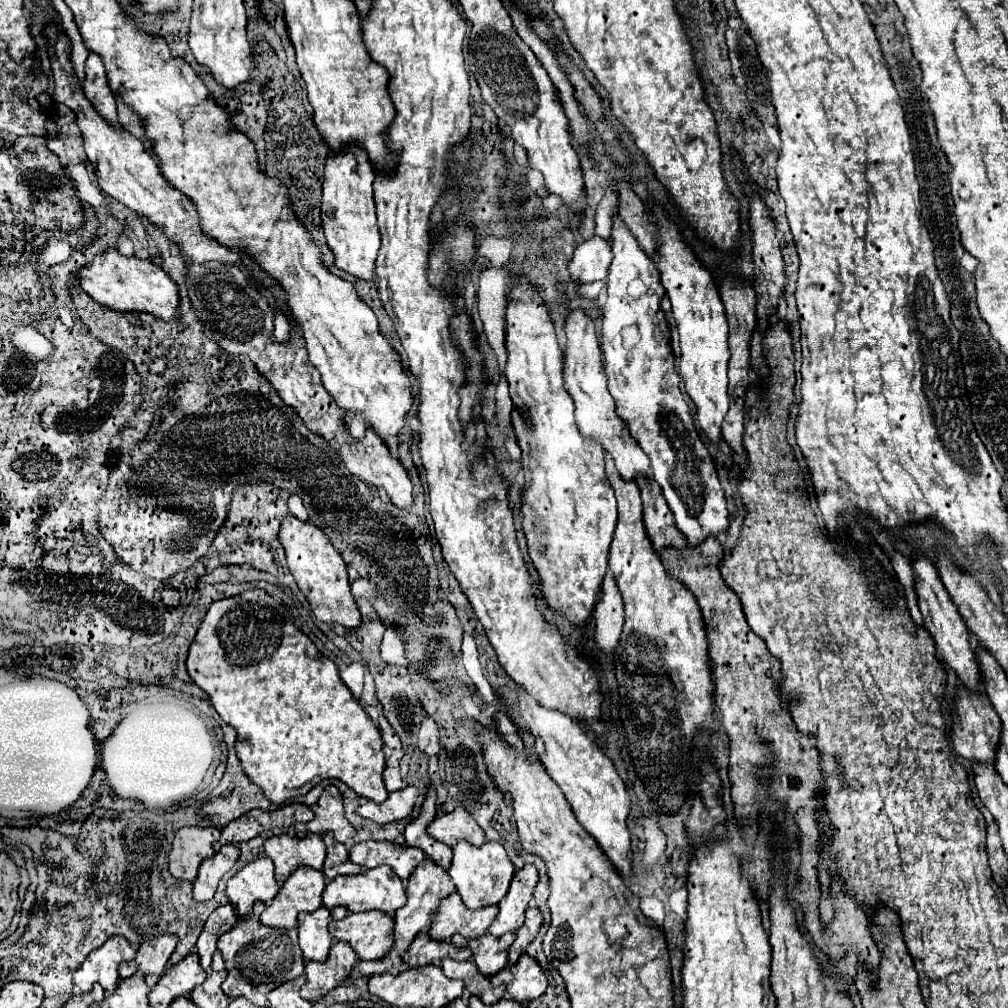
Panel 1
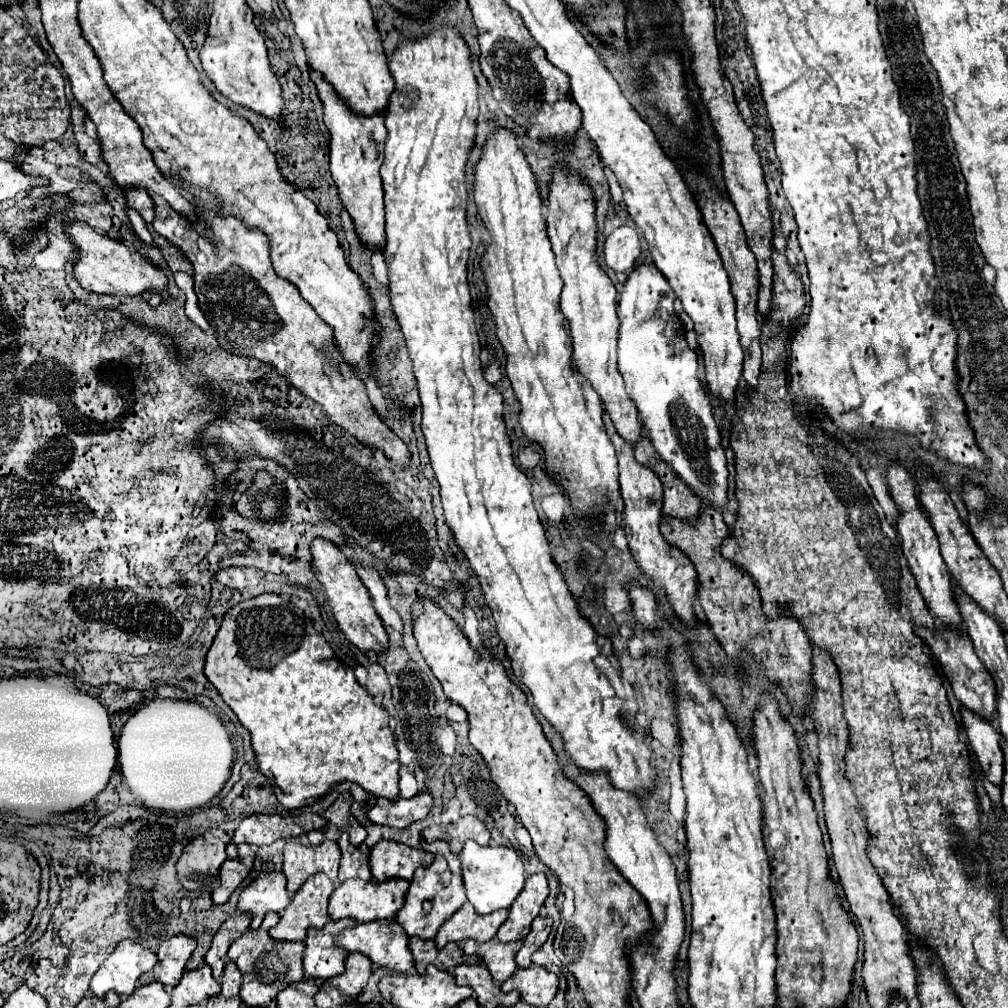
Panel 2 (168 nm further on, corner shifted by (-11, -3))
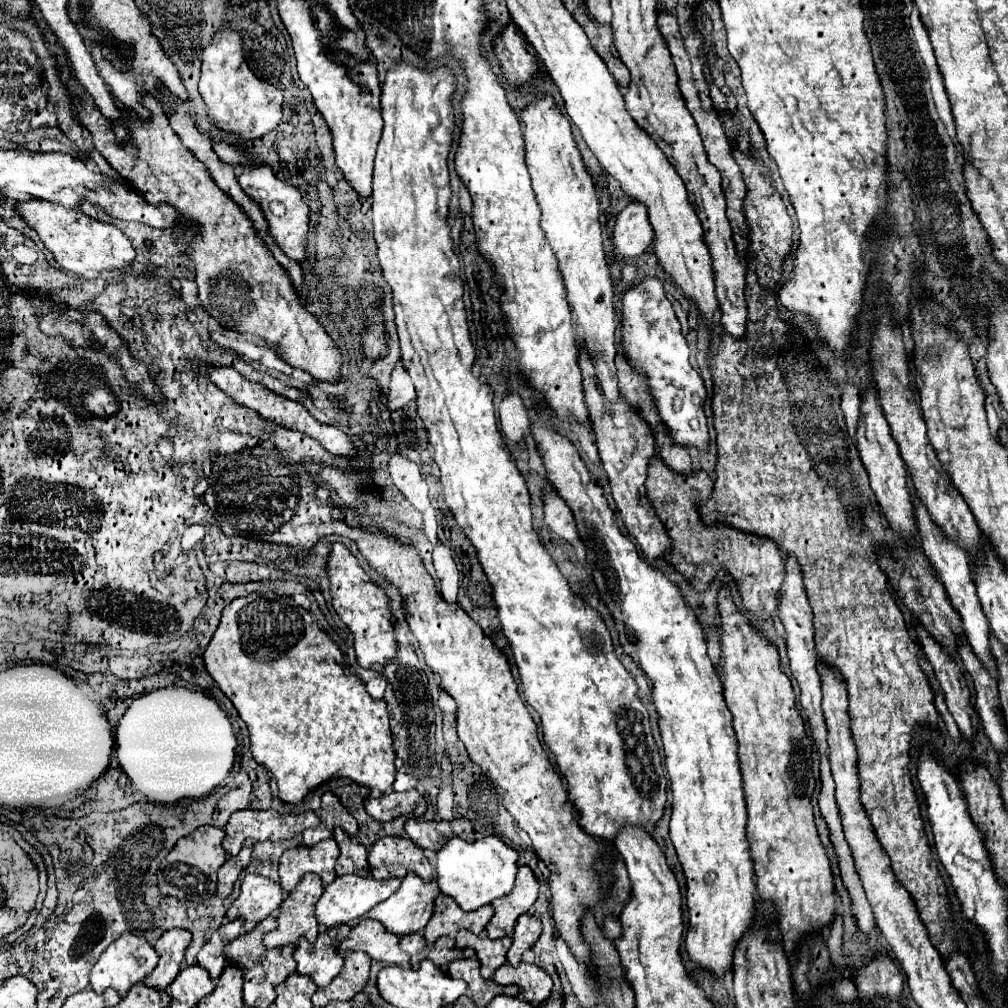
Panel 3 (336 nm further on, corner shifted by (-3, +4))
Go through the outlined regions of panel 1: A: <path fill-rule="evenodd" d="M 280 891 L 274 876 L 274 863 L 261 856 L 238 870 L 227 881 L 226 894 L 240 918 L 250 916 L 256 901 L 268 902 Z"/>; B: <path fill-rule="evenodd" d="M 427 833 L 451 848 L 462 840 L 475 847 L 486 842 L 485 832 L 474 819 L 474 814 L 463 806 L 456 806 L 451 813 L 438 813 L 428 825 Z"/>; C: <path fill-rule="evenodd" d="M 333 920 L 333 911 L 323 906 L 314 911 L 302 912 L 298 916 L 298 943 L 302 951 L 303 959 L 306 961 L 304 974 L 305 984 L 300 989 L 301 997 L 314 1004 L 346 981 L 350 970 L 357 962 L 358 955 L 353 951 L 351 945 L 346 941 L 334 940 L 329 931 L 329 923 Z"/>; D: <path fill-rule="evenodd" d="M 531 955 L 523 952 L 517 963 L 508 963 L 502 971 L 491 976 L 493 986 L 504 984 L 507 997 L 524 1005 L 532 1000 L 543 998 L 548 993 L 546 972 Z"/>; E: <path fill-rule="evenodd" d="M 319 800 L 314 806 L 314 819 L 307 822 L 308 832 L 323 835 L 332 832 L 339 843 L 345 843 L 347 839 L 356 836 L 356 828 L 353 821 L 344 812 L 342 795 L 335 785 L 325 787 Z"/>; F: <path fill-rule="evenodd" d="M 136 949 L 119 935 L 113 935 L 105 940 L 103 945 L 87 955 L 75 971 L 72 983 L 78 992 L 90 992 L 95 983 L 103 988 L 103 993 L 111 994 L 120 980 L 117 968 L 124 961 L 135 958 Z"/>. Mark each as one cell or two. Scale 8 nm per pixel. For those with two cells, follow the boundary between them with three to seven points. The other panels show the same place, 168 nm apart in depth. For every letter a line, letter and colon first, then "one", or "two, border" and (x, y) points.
A: one
B: one
C: two, border (335, 941), (329, 948), (324, 960), (309, 960), (306, 962)
D: one
E: one
F: one

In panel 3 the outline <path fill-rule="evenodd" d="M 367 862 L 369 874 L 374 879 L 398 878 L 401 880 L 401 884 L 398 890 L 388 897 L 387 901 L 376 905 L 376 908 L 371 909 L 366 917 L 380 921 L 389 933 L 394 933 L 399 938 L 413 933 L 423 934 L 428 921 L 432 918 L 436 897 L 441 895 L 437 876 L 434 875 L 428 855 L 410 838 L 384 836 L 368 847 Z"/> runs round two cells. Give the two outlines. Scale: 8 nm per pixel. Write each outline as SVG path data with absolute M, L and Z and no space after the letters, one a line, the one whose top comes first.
M384 836L368 847L367 862L369 874L377 880L398 878L402 880L408 872L416 873L421 880L431 880L434 875L433 866L428 855L403 836Z
M408 872L407 876L401 880L398 890L388 897L387 901L382 901L376 905L376 908L371 909L366 917L380 921L389 933L394 933L399 938L413 933L423 934L428 921L432 918L434 903L438 895L441 895L441 891L437 884L436 875L433 875L431 880L427 882L416 876L416 873Z

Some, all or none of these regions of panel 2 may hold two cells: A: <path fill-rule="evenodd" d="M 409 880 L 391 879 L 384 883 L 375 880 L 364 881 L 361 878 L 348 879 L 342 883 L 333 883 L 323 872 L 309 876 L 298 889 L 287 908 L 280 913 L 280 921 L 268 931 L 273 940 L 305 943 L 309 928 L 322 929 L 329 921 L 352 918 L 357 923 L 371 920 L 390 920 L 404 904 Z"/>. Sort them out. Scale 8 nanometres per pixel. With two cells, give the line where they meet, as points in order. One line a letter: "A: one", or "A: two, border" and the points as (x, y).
A: two, border (336, 884), (330, 893), (326, 909), (327, 915), (331, 920)

